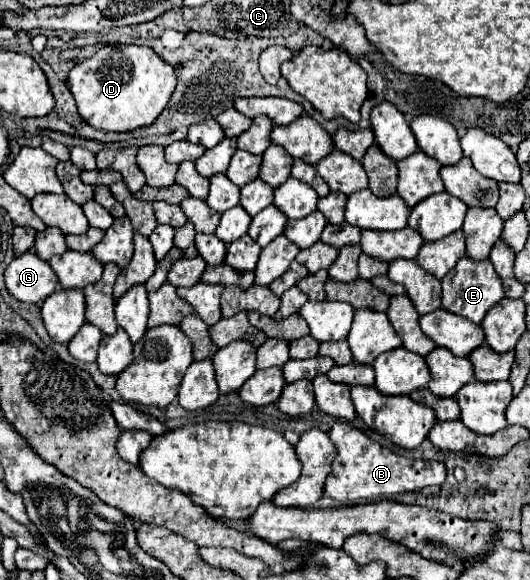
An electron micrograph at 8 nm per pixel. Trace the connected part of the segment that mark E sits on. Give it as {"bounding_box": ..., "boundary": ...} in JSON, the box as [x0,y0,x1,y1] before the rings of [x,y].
{"bounding_box":[442,257,504,323],"boundary":[[[462,257],[456,267],[454,267],[454,277],[452,271],[442,279],[442,309],[466,317],[472,323],[480,323],[484,315],[504,297],[504,289],[500,283],[500,277],[496,275],[492,263],[488,259],[484,261],[474,261],[470,257]]]}

